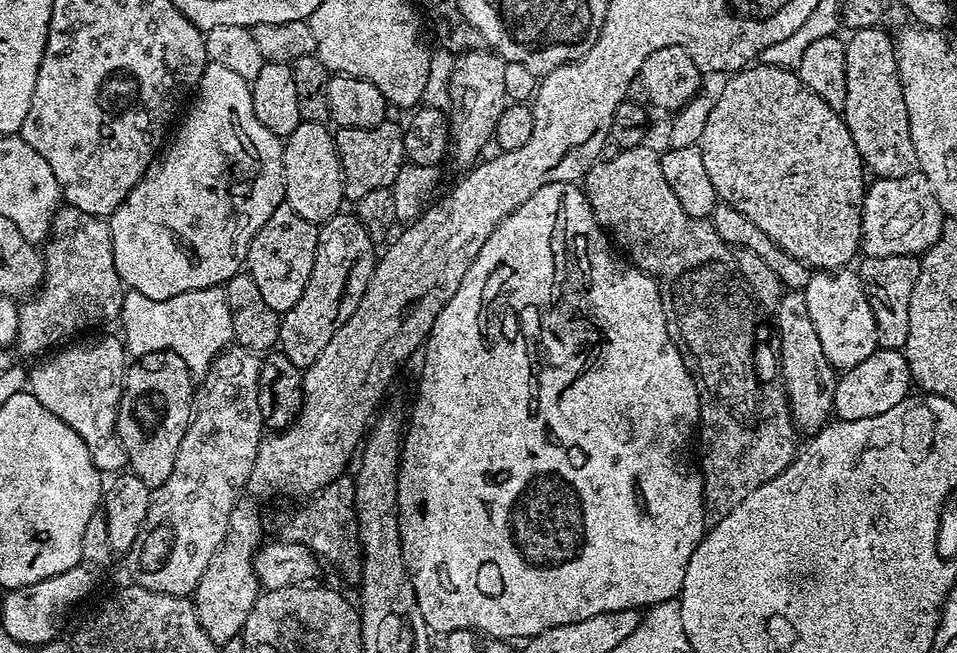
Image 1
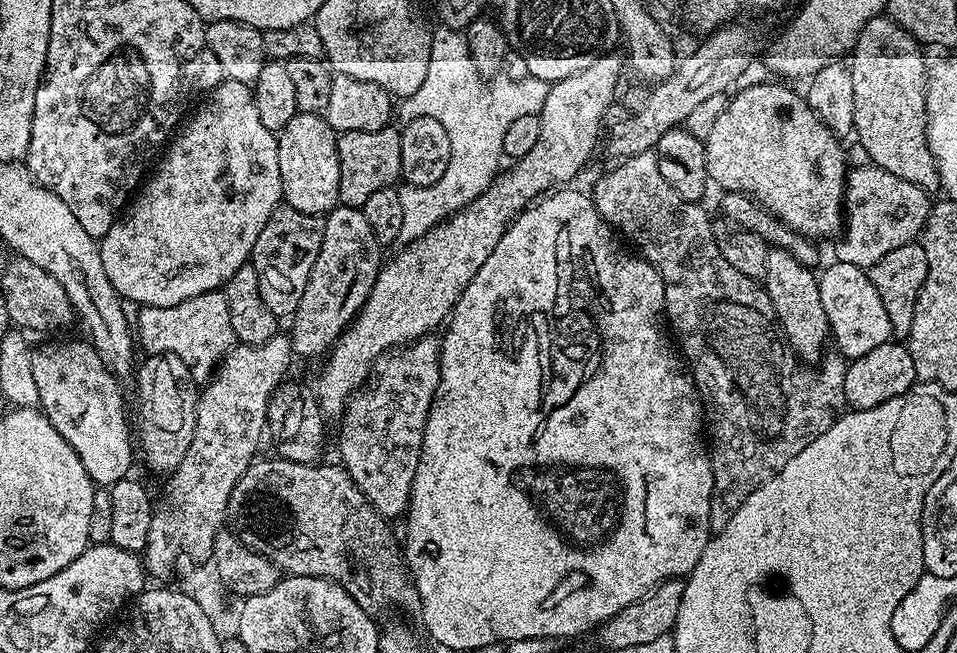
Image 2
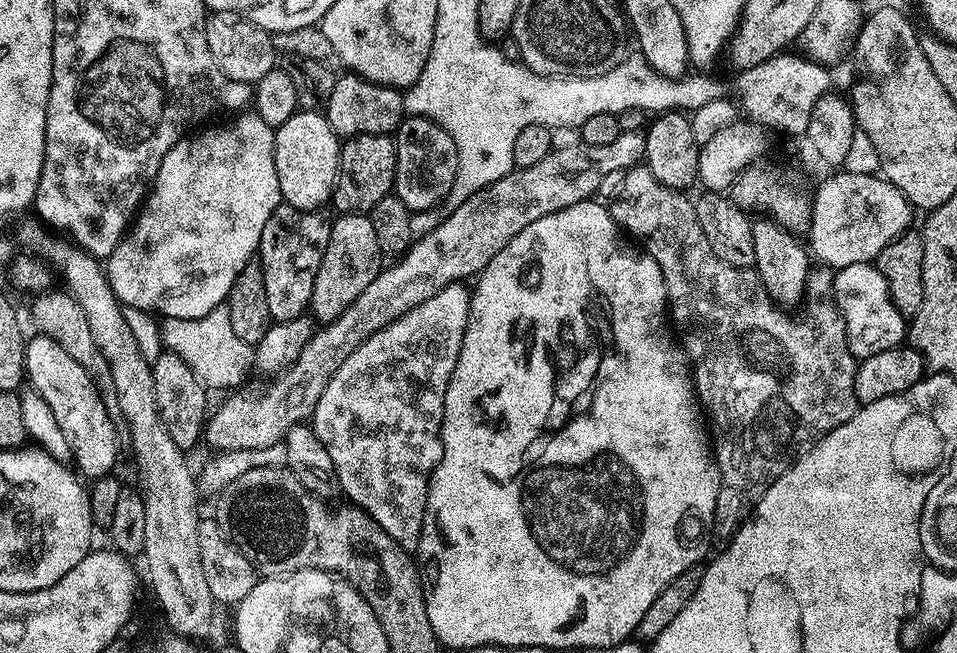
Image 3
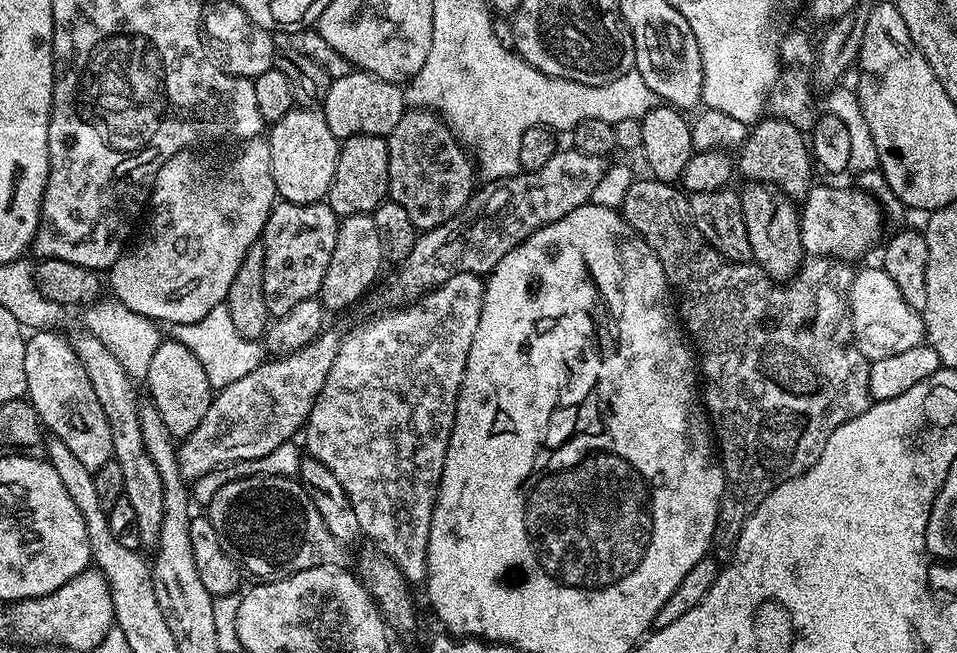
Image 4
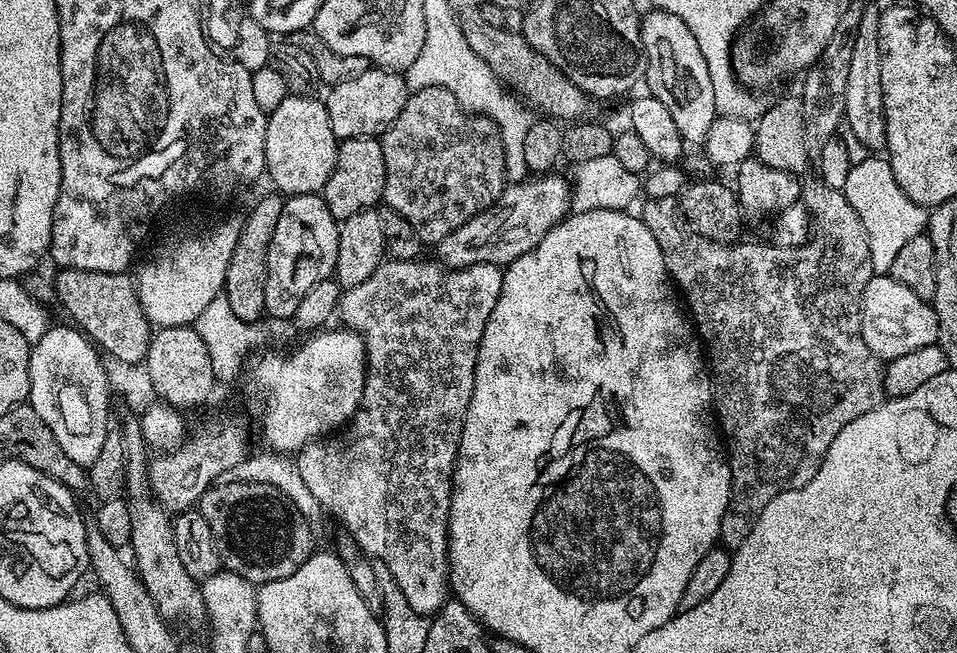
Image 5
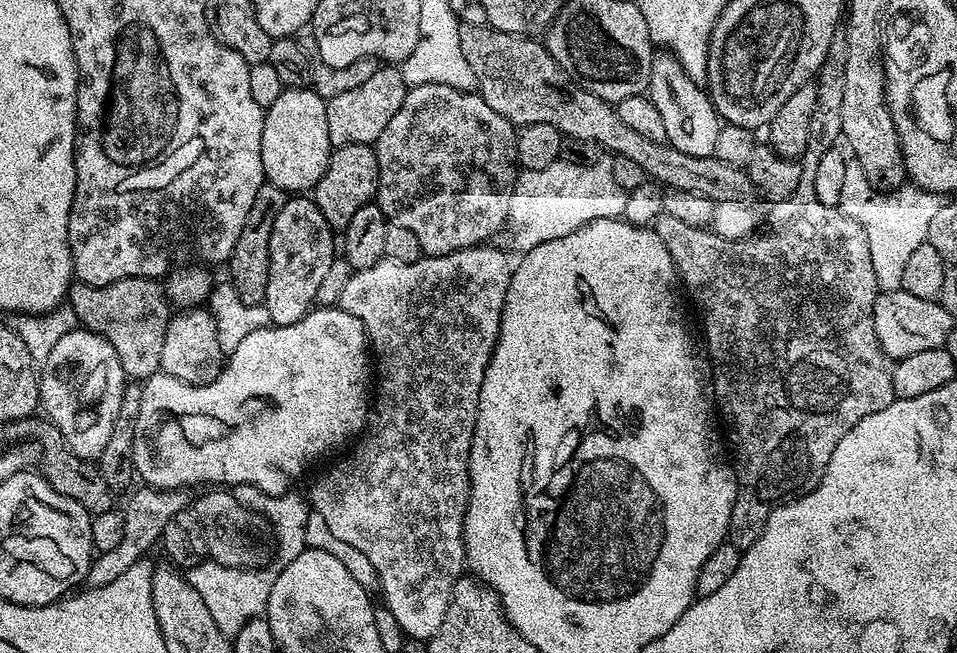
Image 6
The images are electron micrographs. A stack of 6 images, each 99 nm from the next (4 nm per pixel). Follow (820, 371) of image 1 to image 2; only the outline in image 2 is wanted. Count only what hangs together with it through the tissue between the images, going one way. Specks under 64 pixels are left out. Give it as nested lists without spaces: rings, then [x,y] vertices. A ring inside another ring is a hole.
[[[773,248],[766,258],[766,274],[762,283],[774,306],[776,323],[797,360],[801,365],[819,365],[825,355],[824,343],[829,343],[830,333],[826,310],[822,310],[817,273],[790,254],[786,254],[786,250]]]

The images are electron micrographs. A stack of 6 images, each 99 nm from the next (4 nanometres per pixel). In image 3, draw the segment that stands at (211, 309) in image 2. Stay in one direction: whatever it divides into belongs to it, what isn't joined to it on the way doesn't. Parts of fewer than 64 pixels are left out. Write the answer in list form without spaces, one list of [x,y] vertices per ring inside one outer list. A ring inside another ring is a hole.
[[[227,303],[212,308],[208,314],[200,318],[167,318],[163,321],[164,325],[160,328],[160,336],[164,339],[163,347],[167,351],[178,354],[178,358],[182,358],[182,362],[186,362],[186,366],[190,366],[190,370],[204,385],[205,389],[212,388],[232,388],[228,390],[236,390],[240,382],[244,378],[244,374],[253,365],[254,358],[249,348],[242,342],[242,338],[238,338],[238,334],[234,334],[234,330],[230,326],[230,314],[228,313]]]

